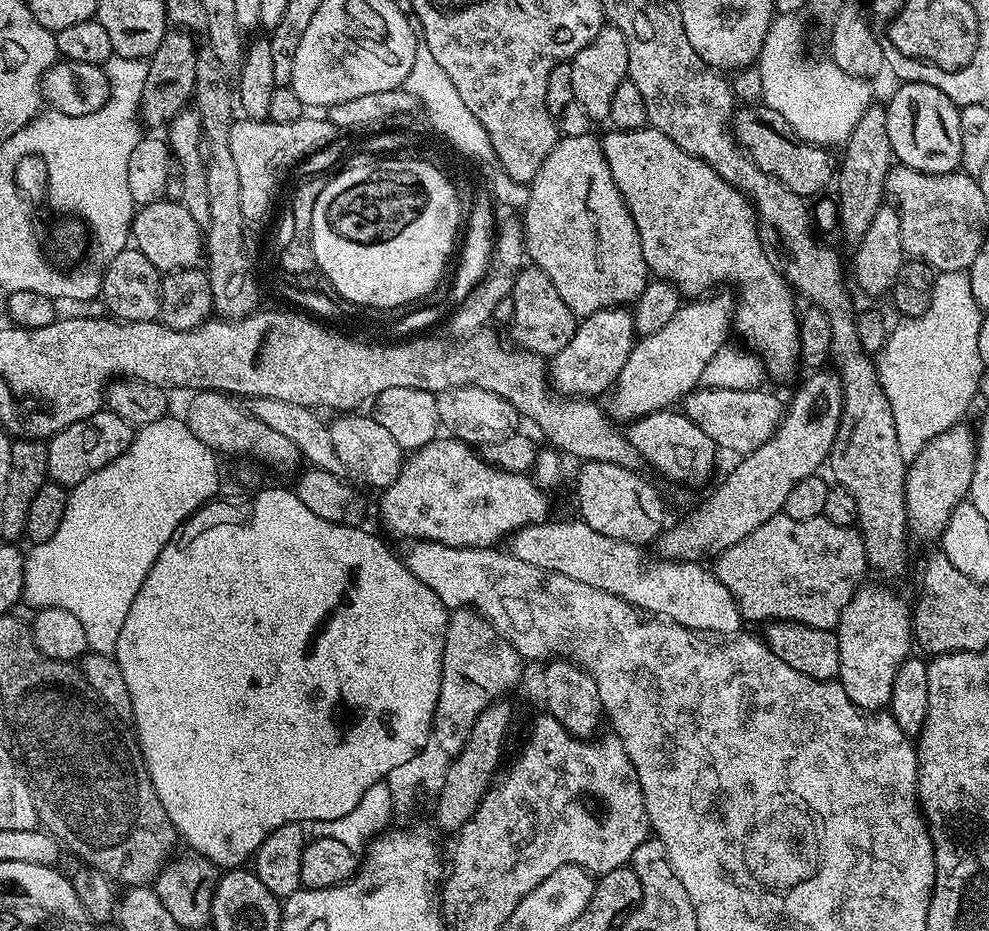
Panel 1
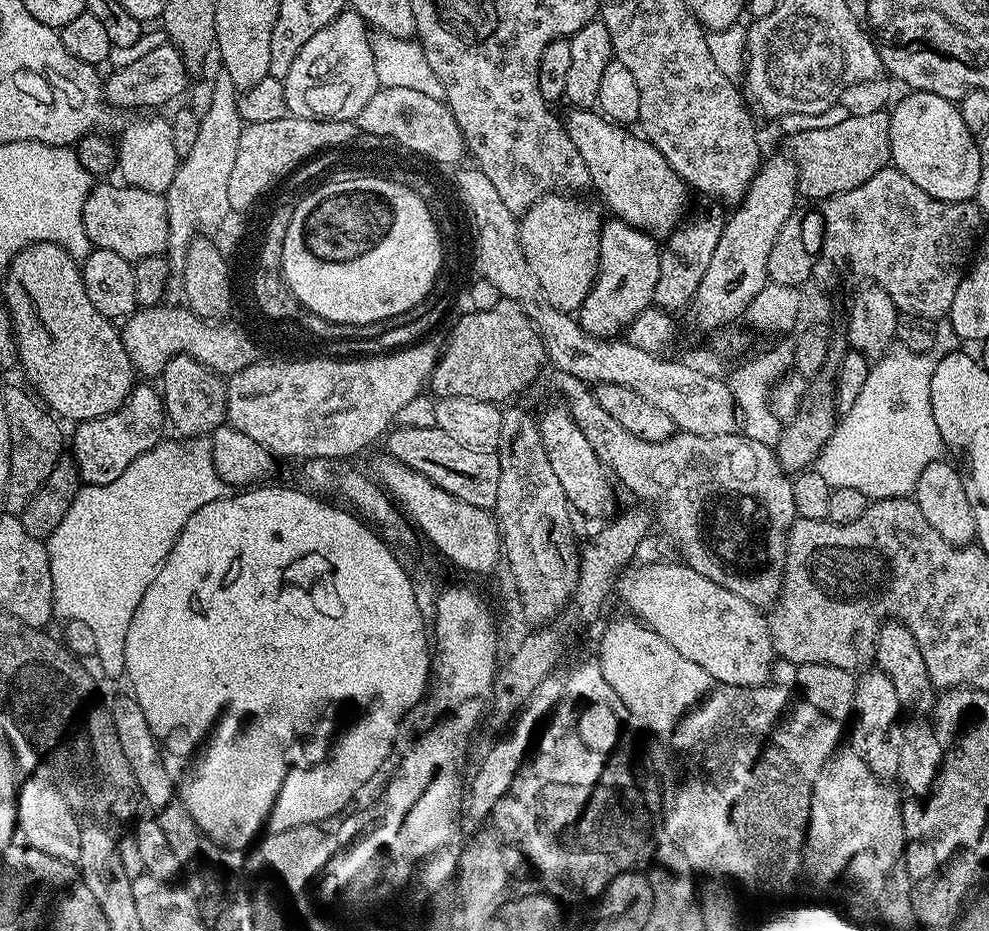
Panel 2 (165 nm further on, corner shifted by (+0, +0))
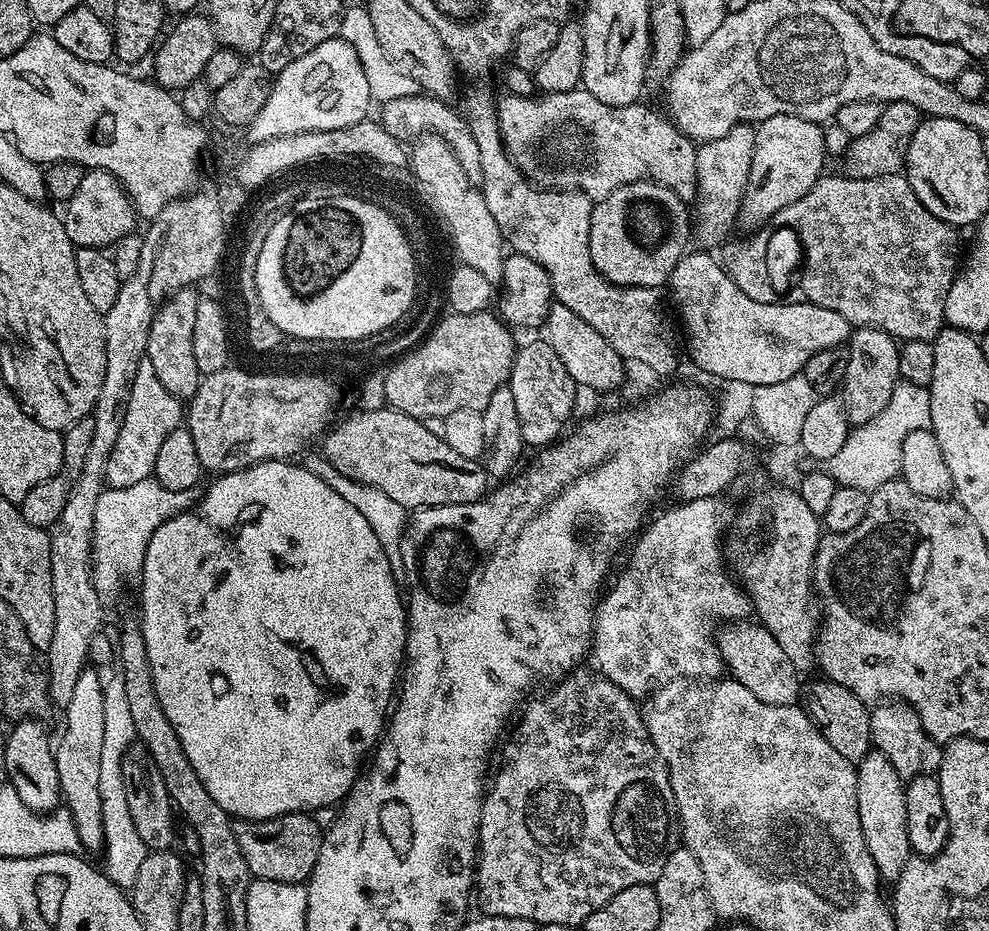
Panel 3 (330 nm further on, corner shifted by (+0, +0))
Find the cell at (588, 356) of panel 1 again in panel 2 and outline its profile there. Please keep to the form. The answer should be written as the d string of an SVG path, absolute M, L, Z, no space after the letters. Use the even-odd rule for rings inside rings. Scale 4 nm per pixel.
M608 218L600 230L600 269L590 294L578 309L580 325L591 334L601 338L616 338L628 325L642 314L642 310L653 307L654 286L658 286L660 249L657 237L650 232L626 223L624 220Z

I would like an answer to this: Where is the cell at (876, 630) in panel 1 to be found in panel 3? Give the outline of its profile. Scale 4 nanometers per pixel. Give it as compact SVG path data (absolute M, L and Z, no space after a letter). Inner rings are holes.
M878 751L868 752L858 762L856 789L858 790L858 820L862 822L862 834L866 838L866 850L874 858L874 866L884 882L895 882L913 855L910 838L906 834L906 784L890 766L890 758Z

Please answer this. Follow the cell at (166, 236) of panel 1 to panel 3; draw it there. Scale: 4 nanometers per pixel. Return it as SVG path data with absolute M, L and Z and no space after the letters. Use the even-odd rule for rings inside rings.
M93 168L85 171L78 190L63 205L62 219L66 226L66 234L70 234L70 242L77 248L103 248L111 249L113 244L117 244L122 238L129 236L131 232L137 231L138 213L136 207L132 205L132 198L128 191L124 189L120 182L114 178L114 174L104 171L103 168Z

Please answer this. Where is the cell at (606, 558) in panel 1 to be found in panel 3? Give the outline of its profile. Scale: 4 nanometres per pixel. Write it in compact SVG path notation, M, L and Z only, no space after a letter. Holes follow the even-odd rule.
M728 622L719 629L718 643L720 645L720 656L724 659L725 669L730 673L731 679L737 680L754 698L771 704L796 704L802 692L802 676L796 667L786 658L782 646L774 642L774 634L766 630L759 622Z

